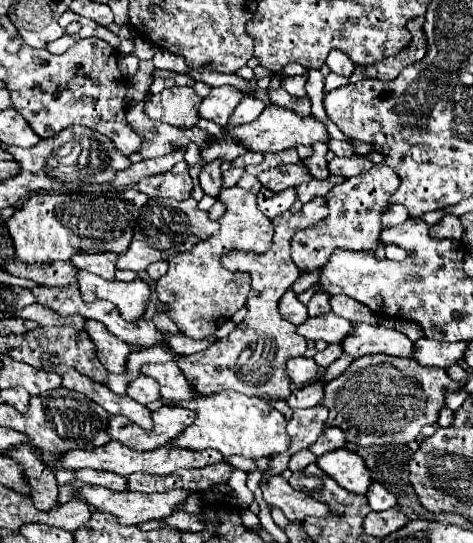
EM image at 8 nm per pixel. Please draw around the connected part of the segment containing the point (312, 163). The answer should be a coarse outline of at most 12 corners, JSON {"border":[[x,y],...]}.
{"border":[[314,143],[314,155],[301,161],[318,179],[328,173],[328,145]]}

